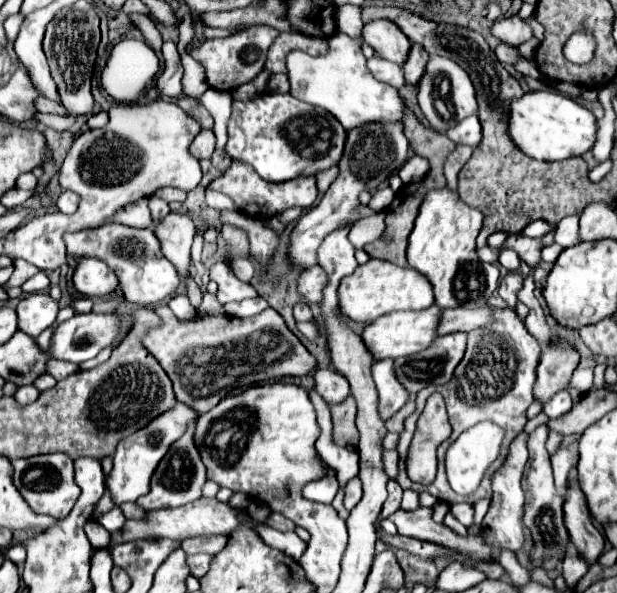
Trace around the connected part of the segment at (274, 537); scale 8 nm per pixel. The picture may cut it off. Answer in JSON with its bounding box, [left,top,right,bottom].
[256,525,308,561]

